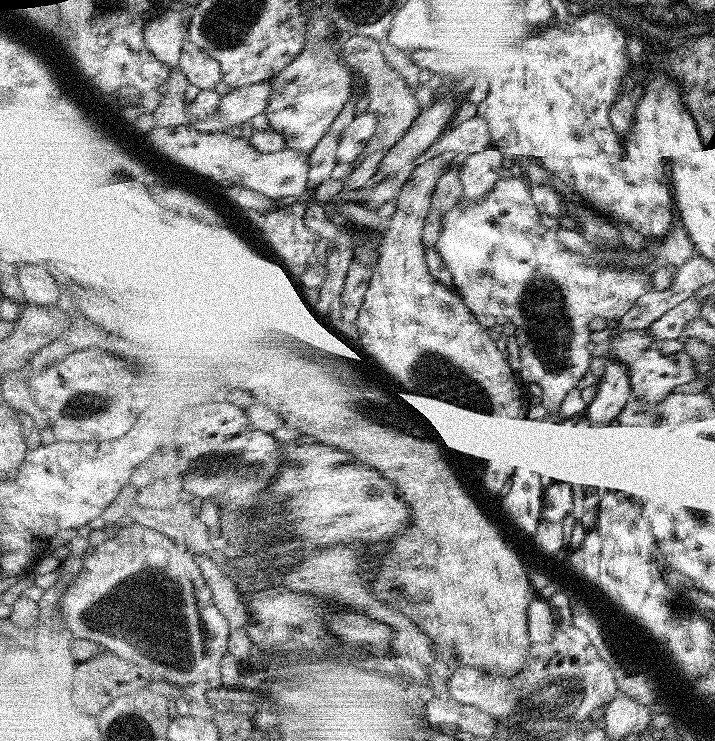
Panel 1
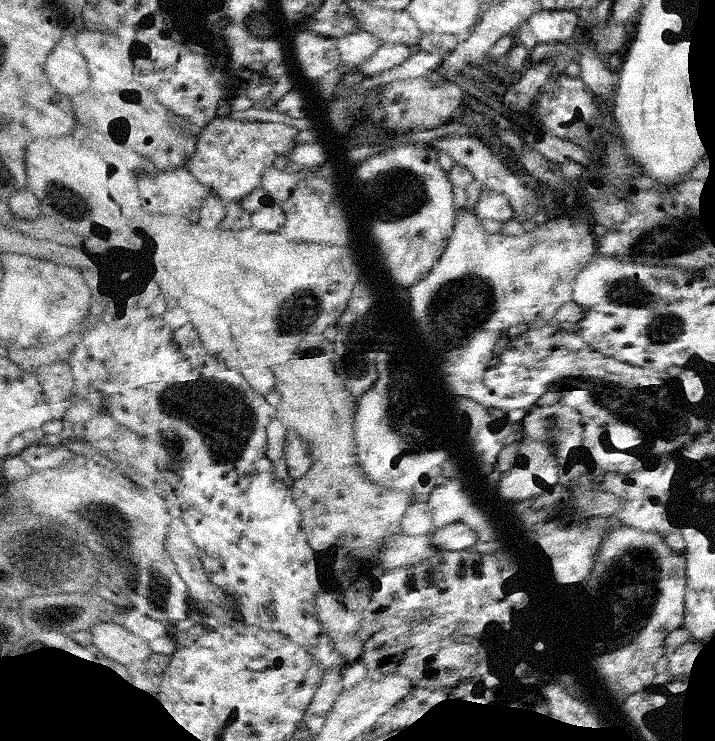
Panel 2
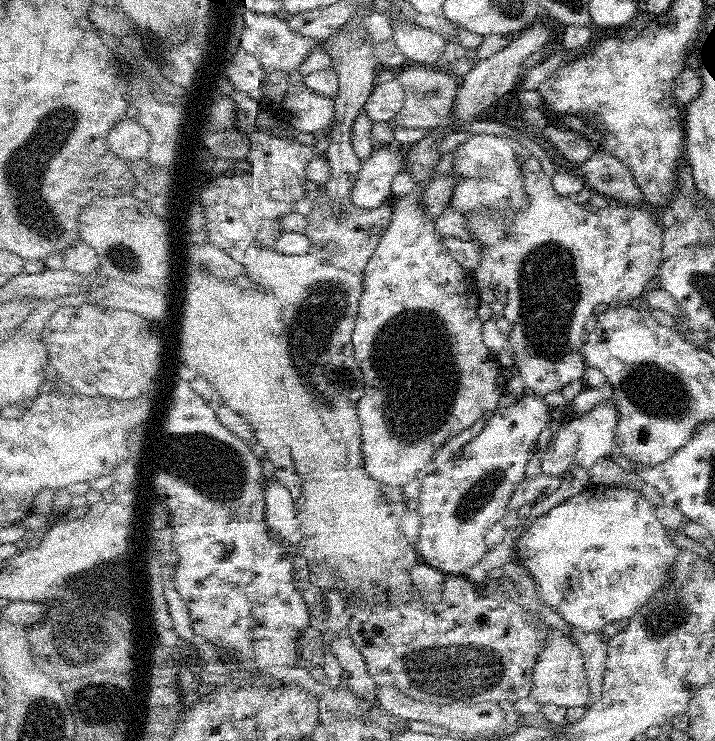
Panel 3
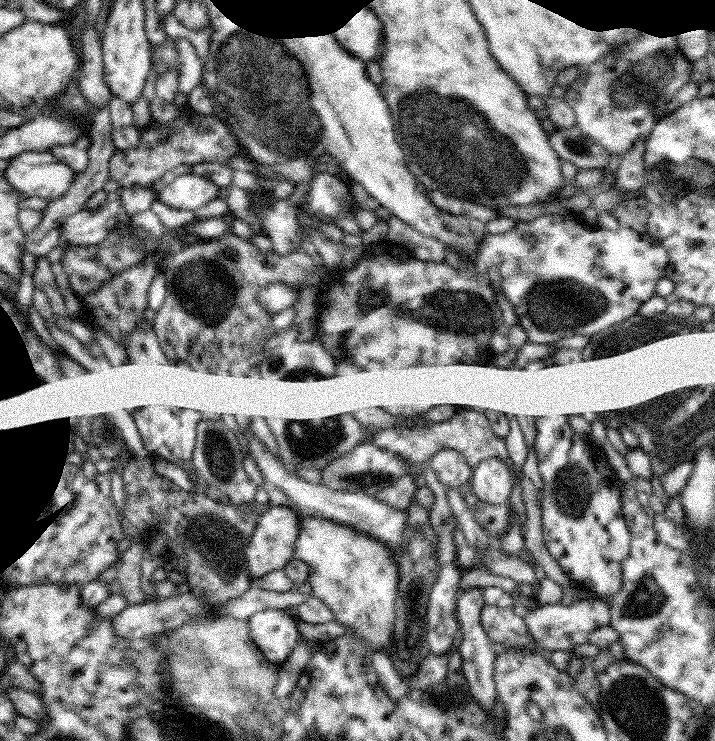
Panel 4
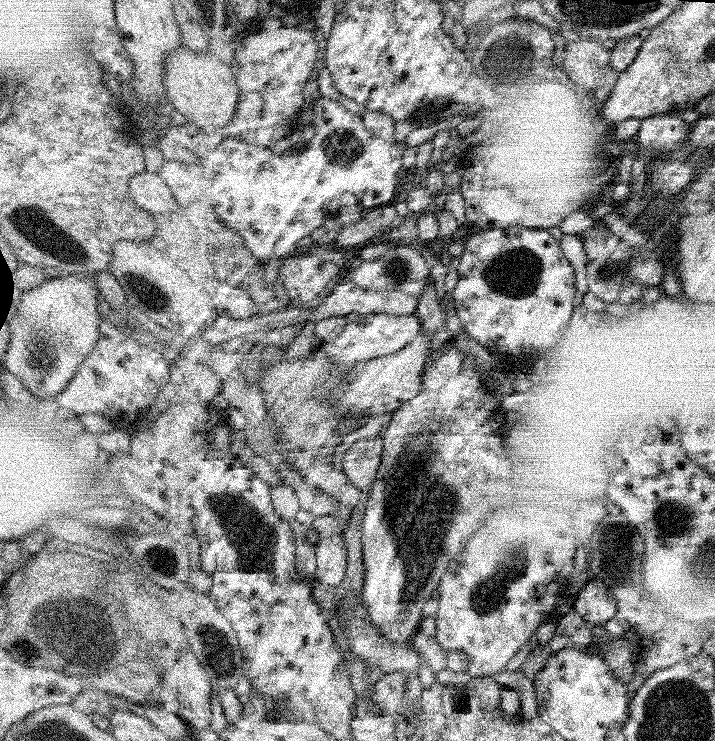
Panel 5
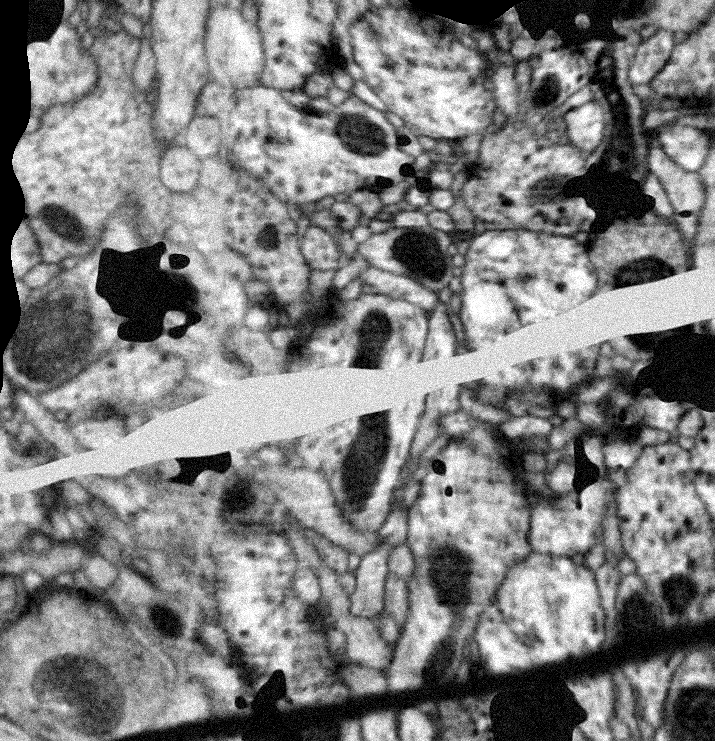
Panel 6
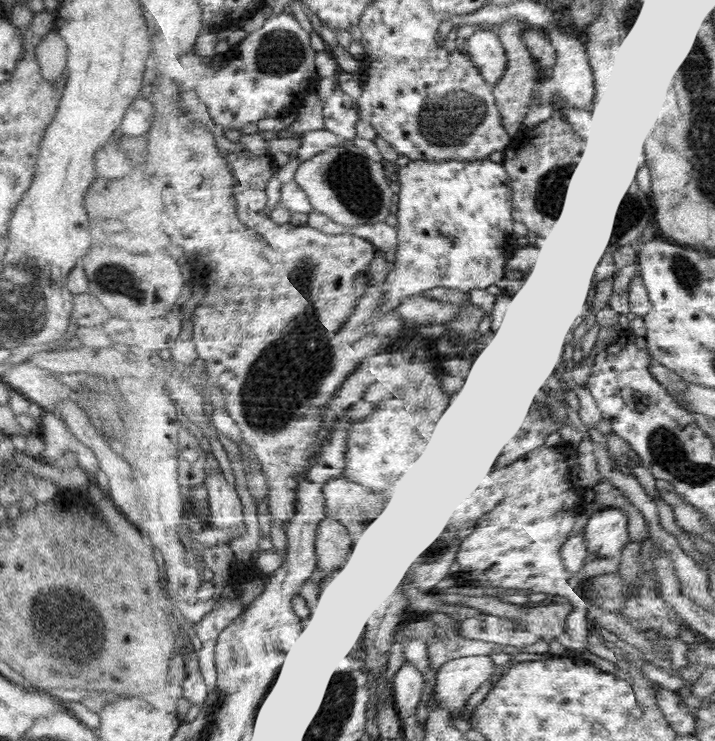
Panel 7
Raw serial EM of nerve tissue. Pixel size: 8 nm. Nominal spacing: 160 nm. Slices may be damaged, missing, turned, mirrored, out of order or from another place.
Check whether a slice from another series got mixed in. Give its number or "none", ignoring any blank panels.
4

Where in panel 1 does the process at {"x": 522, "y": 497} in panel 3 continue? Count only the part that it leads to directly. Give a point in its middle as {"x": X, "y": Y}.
{"x": 547, "y": 540}

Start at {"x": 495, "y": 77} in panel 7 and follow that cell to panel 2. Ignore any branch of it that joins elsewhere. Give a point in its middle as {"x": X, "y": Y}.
{"x": 443, "y": 4}

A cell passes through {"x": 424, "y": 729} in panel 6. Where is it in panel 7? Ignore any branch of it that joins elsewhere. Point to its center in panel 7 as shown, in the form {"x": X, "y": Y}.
{"x": 409, "y": 683}

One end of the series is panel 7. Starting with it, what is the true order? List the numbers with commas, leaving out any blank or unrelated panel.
7, 6, 5, 2, 3, 1

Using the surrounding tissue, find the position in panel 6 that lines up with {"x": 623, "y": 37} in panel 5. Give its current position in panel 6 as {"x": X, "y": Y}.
{"x": 649, "y": 39}

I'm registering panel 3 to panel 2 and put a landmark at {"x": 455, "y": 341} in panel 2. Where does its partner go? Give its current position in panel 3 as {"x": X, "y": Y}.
{"x": 551, "y": 312}

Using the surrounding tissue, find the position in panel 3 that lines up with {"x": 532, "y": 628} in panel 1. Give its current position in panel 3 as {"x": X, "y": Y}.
{"x": 434, "y": 599}

